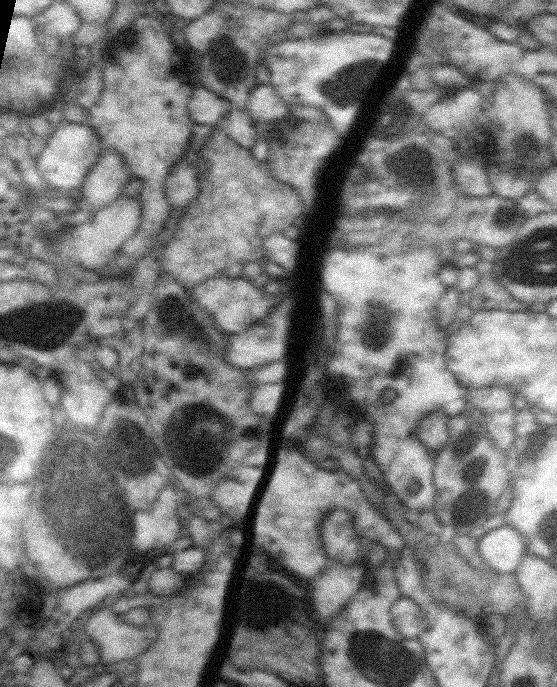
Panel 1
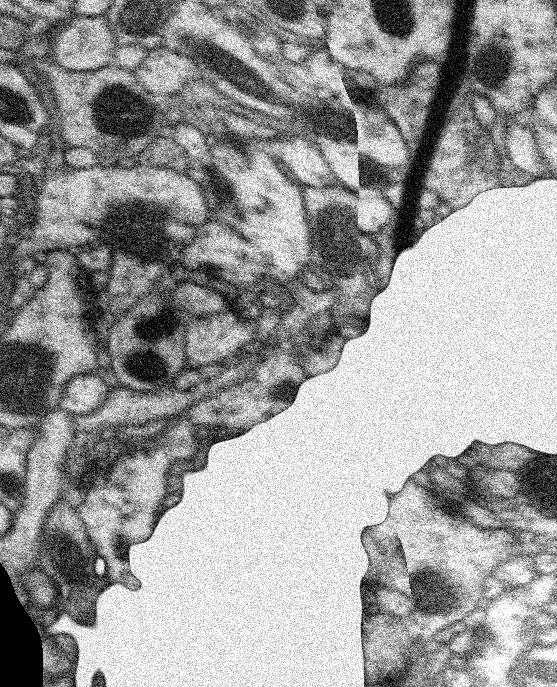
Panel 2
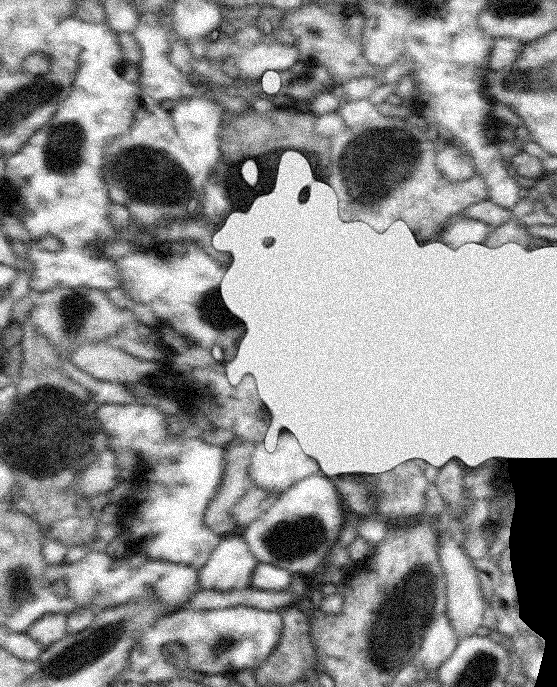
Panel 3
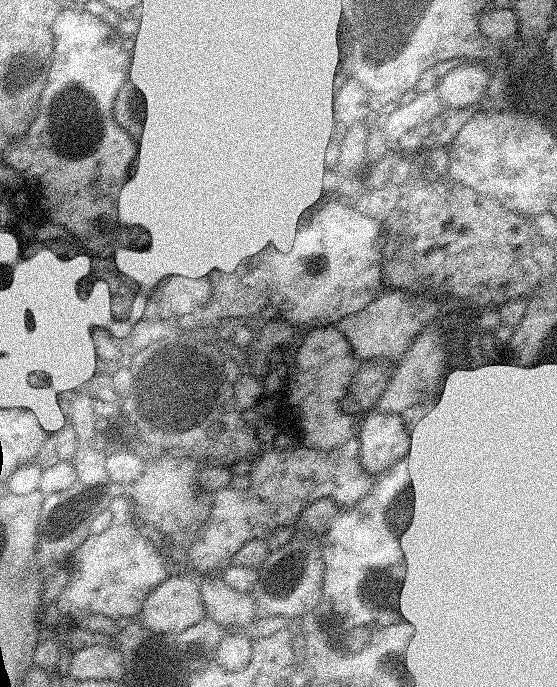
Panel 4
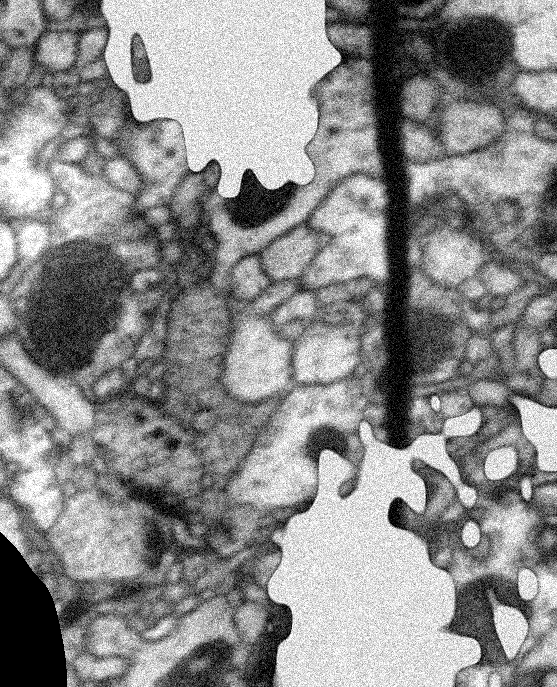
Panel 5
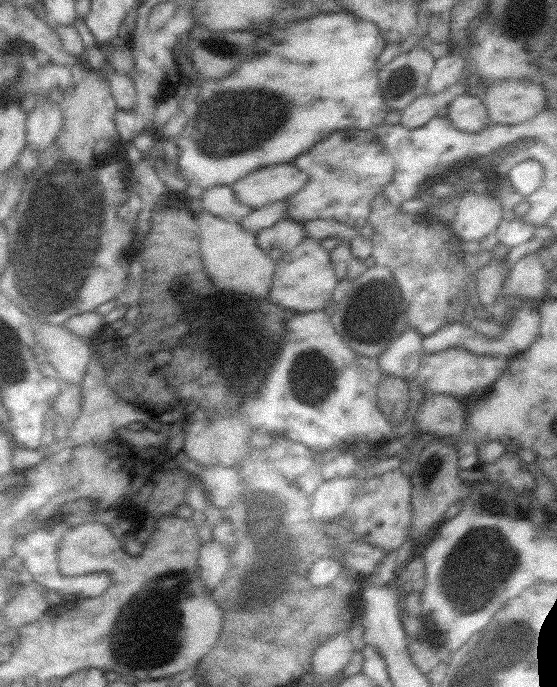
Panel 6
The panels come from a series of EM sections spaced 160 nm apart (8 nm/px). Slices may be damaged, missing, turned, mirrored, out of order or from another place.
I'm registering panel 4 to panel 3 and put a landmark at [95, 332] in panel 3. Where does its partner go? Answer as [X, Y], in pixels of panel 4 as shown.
[172, 281]

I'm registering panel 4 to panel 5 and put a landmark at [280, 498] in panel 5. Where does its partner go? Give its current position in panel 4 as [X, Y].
[344, 206]

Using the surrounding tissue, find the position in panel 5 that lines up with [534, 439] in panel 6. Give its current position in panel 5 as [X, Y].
[538, 477]

